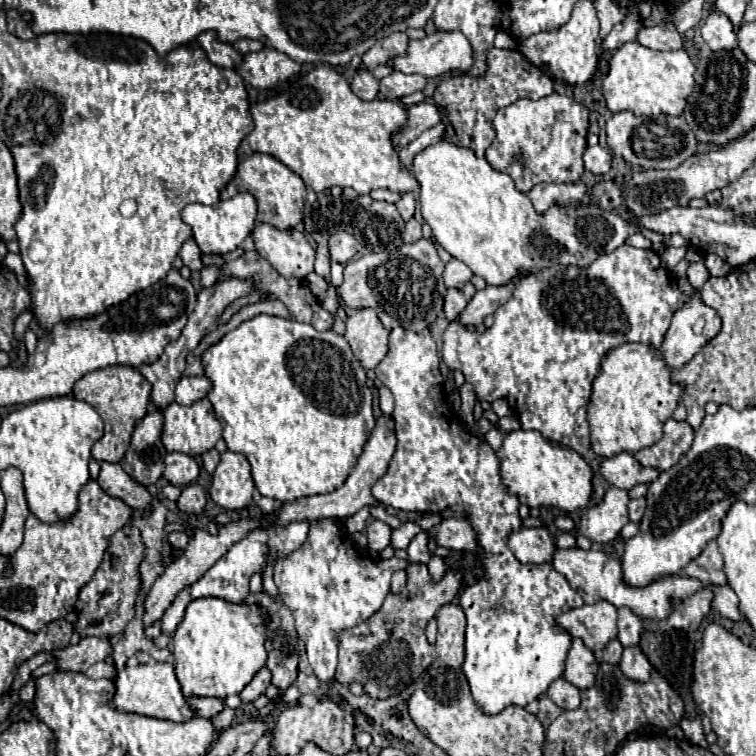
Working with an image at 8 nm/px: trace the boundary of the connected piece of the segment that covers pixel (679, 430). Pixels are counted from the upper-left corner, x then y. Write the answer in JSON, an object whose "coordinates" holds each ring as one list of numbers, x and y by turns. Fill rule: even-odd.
{"coordinates":[[668,419,664,425,664,437,652,447,640,449,638,453,634,453,634,457,644,467,666,471,672,465,676,465,676,461,680,461,680,451,684,455,690,449,692,439,694,439,694,429,686,421]]}

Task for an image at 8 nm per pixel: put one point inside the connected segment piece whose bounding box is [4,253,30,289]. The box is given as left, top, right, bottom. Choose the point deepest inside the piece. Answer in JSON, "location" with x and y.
{"location":[12,261]}

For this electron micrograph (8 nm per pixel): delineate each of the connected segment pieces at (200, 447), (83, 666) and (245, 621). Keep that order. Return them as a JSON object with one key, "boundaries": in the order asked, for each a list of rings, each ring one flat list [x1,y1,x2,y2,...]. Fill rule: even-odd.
{"boundaries":[[[200,399,194,405,188,405,188,407,178,405,178,403,170,403,164,409,162,443,164,443,164,447,166,447,168,453,180,451,180,453,198,457,204,451,212,449,220,437,222,437,222,425,214,417,214,409,212,409,212,403,208,399]],[[84,637,78,645,68,645,64,649,52,651,58,671,74,671,86,673,86,669,98,661,104,661,112,651,108,639,98,637]],[[218,597,194,599,172,635,176,677,184,697,218,697,240,693,266,665,266,621,268,613,258,605,230,603]]]}

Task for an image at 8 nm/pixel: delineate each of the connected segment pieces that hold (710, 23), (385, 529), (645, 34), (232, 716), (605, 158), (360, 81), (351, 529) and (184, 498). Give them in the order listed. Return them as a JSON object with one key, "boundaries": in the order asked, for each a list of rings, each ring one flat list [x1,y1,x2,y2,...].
{"boundaries":[[[718,11,712,13,702,25,702,37,710,45,712,51,738,47,734,25,728,21,728,17,724,17,724,13,718,13]],[[372,521,370,525,368,525,368,529,366,529,366,537,368,537,368,549,370,551,382,551,382,549,386,549,388,545,390,545,390,533,392,533,392,529,386,525,386,523,382,523,382,521]],[[660,23,654,27,644,27,638,33,638,43,658,51,682,49,682,35,676,31,674,23]],[[224,707,218,715,214,715,214,717,212,717,212,723,214,723,214,727,216,727,218,731,228,729,230,725,234,725,234,723,236,723,236,711,234,711,234,709]],[[594,145,594,147,586,147,584,151,584,167,588,171,592,171,594,175,604,175,610,171,610,163,612,163,612,155,608,149]],[[358,69,356,71,356,75,354,75,354,81,352,81,352,91,360,97,360,99,364,99,364,101,372,101,372,99,376,99,376,95,378,95,378,79,372,75,372,71,368,71,368,69]],[[364,506,362,509,357,511,352,517,345,519,345,527,347,533,352,535,355,532,362,532,365,528,365,523,370,516,369,507]],[[192,483,192,485,186,485,182,489,182,495,178,497,176,503,178,503,178,509,182,513,200,515,204,505,206,505,206,493,204,493,204,489,198,483]]]}

